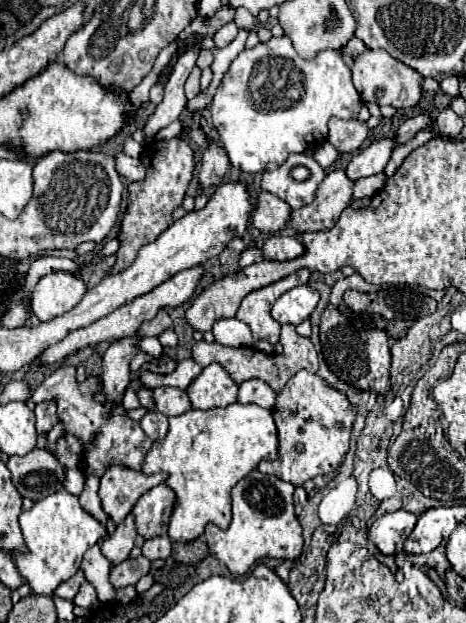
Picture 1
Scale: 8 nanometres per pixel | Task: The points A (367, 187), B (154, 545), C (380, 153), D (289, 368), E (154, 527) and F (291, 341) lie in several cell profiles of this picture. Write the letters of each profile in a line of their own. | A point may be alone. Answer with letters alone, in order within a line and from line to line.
A
B
C
D F
E

